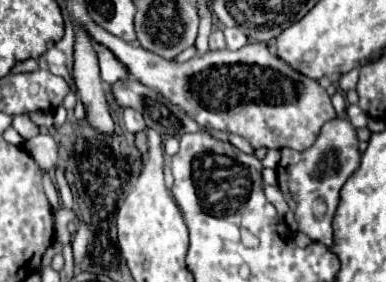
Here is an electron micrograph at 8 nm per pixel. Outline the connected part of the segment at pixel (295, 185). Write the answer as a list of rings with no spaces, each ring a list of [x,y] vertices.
[[[334,118],[320,130],[320,136],[312,148],[296,152],[282,148],[282,160],[278,164],[278,186],[284,190],[286,200],[296,214],[298,230],[310,240],[322,242],[326,246],[334,244],[334,214],[340,202],[340,190],[346,180],[360,166],[358,138],[356,130],[348,120]]]

